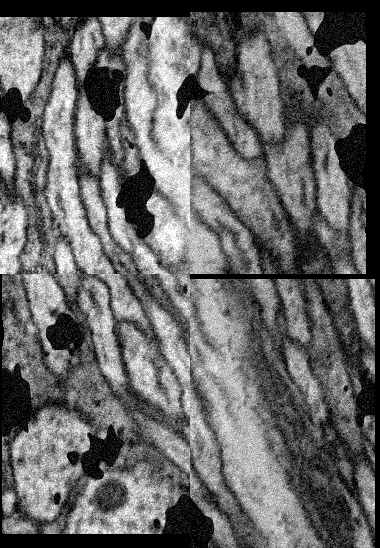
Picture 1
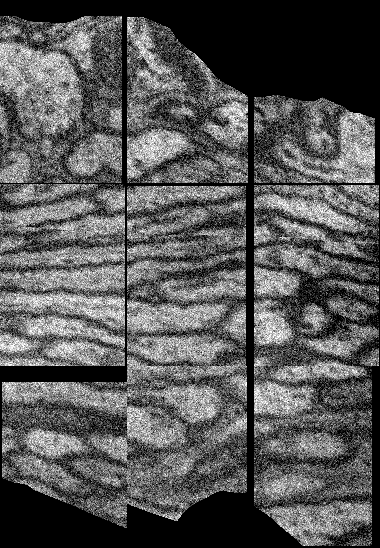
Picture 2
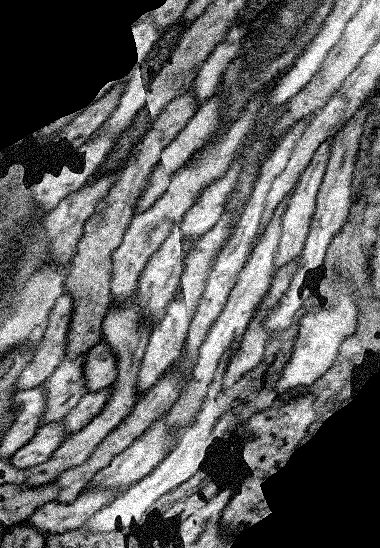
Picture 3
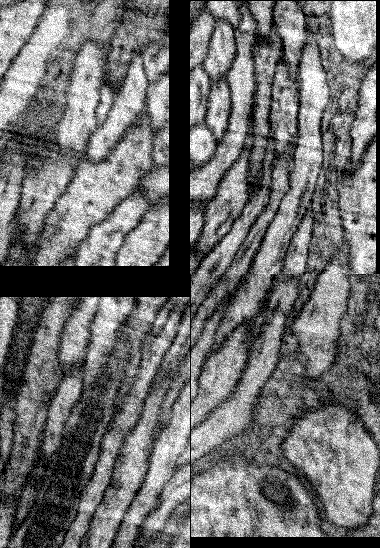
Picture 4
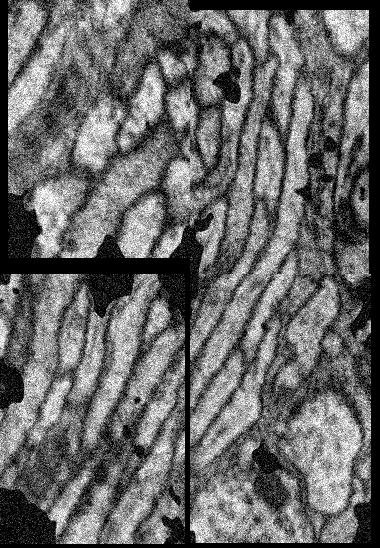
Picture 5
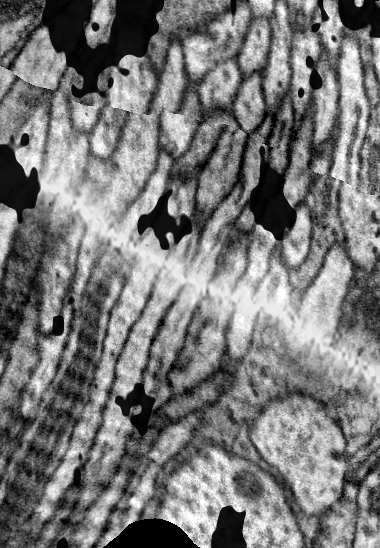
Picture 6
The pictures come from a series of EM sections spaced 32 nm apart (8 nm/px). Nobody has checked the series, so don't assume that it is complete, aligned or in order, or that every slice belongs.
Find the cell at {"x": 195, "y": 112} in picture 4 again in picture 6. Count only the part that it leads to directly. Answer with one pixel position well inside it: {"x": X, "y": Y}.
{"x": 215, "y": 91}

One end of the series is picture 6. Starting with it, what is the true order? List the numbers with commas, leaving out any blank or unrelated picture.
6, 1, 4, 3, 5, 2

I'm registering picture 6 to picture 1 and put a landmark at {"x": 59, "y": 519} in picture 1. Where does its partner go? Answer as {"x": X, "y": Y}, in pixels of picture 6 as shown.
{"x": 300, "y": 512}

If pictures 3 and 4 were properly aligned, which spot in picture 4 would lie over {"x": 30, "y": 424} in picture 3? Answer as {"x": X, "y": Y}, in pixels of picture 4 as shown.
{"x": 195, "y": 61}

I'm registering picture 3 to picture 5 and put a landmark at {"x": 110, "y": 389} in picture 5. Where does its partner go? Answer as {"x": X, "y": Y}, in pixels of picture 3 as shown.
{"x": 239, "y": 125}

